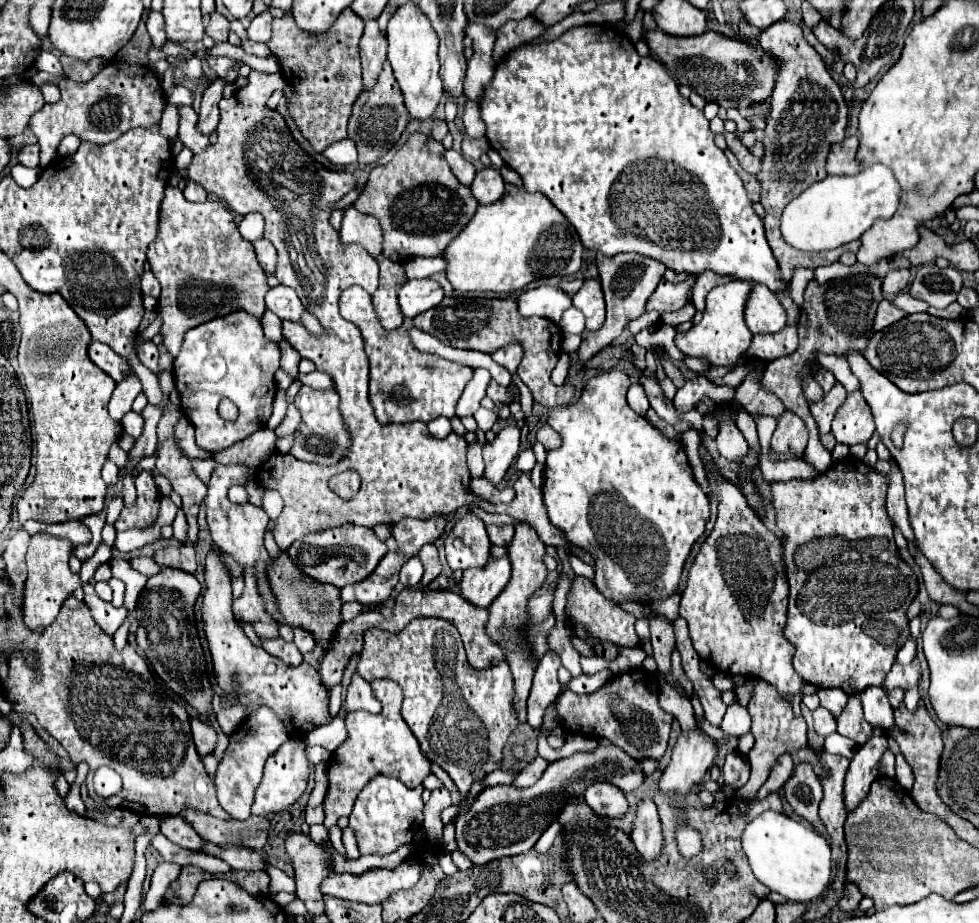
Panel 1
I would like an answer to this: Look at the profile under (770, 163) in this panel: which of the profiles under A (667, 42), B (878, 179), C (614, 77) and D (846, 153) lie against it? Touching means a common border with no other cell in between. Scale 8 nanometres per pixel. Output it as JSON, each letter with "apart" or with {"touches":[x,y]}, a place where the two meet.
{"A":{"touches":[774,66]},"B":{"touches":[797,247]},"C":{"touches":[773,252]},"D":{"touches":[829,152]}}

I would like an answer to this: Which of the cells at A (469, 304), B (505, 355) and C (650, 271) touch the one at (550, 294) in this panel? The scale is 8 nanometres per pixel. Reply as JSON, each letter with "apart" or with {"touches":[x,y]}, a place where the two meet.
{"A":{"touches":[533,316]},"B":"apart","C":"apart"}

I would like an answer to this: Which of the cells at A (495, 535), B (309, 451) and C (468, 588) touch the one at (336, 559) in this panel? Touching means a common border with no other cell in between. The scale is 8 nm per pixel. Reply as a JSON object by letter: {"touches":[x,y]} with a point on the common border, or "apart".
{"A":"apart","B":"apart","C":"apart"}

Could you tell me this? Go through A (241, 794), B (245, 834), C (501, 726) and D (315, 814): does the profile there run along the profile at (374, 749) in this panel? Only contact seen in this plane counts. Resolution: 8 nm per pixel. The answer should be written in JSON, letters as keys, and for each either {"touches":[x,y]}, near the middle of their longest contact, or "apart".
{"A":"apart","B":"apart","C":{"touches":[403,717]},"D":{"touches":[324,813]}}

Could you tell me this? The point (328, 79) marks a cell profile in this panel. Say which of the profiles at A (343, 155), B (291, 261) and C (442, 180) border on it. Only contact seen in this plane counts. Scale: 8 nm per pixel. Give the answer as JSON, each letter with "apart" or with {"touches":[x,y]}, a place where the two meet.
{"A":{"touches":[333,143]},"B":{"touches":[283,77]},"C":"apart"}

